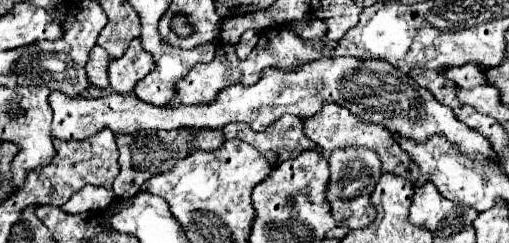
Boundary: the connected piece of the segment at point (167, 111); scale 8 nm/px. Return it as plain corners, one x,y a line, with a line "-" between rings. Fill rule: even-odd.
318,59
300,67
300,71
276,71
268,67
262,71
260,81
252,87
232,85
226,87
216,95
212,103
200,105
182,105
182,107
156,107
140,101
136,95
118,95
112,93
102,99
82,97
82,99
68,99
68,95
60,95
58,91
50,93
50,107
54,111
52,119
52,137
64,141
82,141
86,137
96,135
102,129
112,129
114,135
130,135
134,131
144,129
180,129
180,127
224,127
234,121
248,123
254,131
264,131
276,119
290,111
290,105
284,101
292,101
292,115
296,117
312,117
316,115
322,105
336,103
348,107
352,115
362,119
364,123
384,125
386,129
408,137
416,143
426,143
432,135
444,135
450,143
460,145
460,151
466,157
476,153
486,153
486,137
480,131
466,127
462,121
456,119
450,107
440,105
434,95
422,89
410,75
396,71
390,63
378,59

